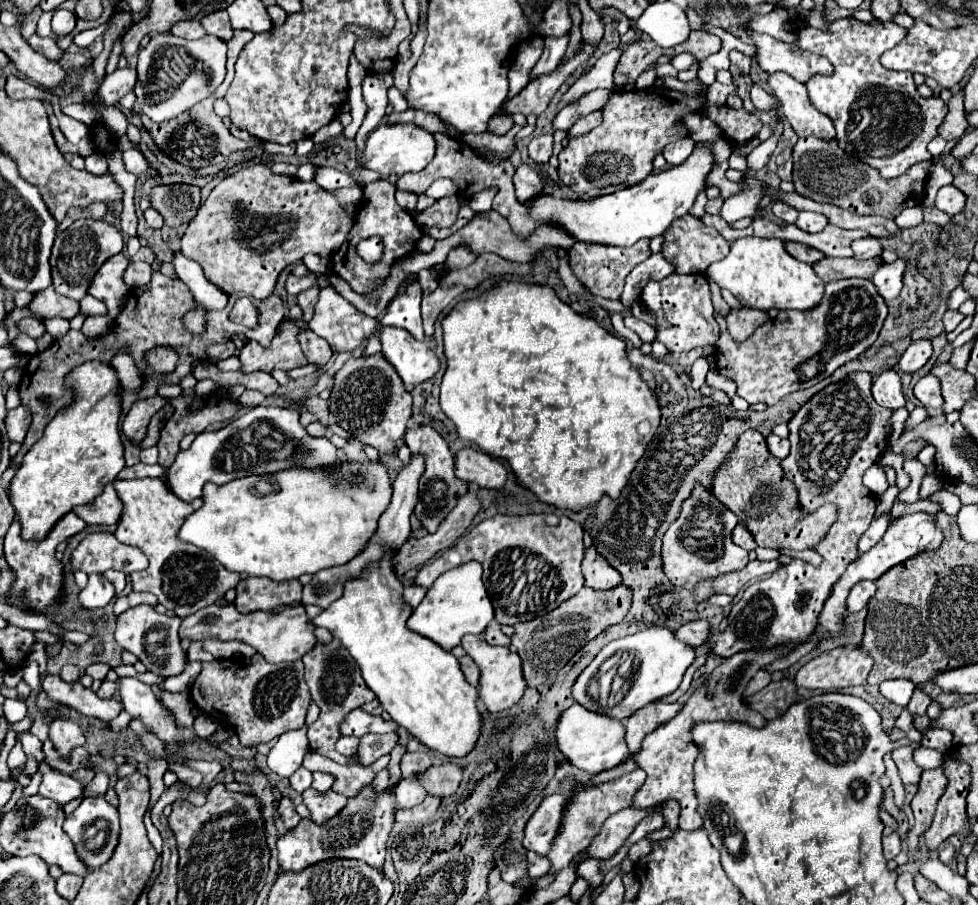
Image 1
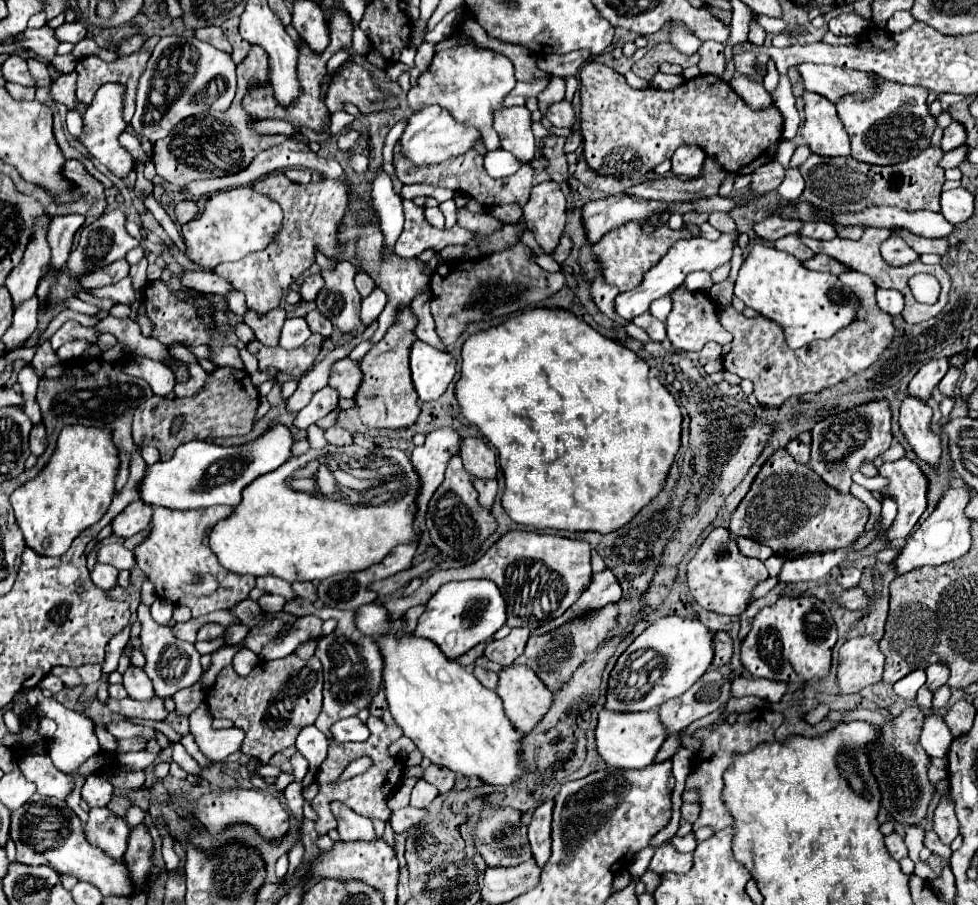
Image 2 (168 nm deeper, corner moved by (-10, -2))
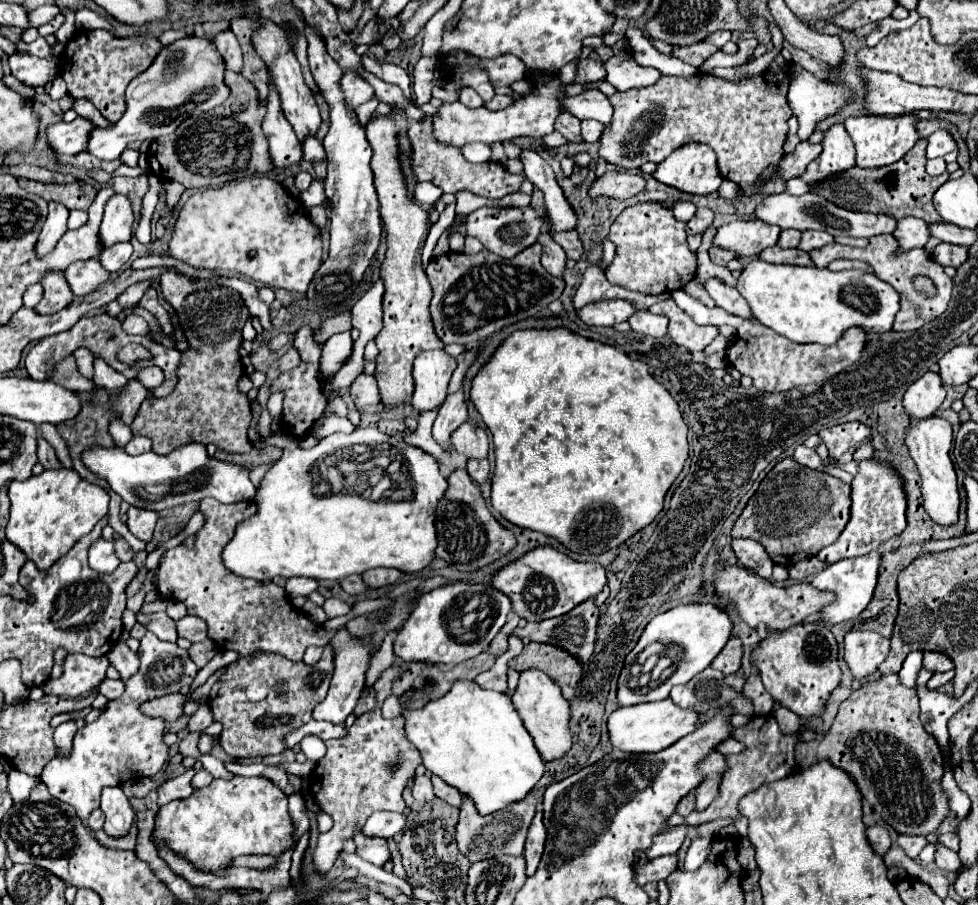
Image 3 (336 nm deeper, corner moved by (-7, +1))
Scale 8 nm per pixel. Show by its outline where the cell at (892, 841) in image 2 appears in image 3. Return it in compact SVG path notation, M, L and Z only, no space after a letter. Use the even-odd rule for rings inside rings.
M870 826L866 830L866 836L868 836L874 852L880 854L880 856L886 856L888 850L892 848L892 838L890 838L890 834L884 826Z

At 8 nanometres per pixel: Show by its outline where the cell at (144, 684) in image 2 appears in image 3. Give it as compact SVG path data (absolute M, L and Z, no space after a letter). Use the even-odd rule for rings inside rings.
M118 642L110 652L108 652L108 660L110 664L120 672L120 678L126 682L128 678L132 678L140 666L138 656L134 652L130 652L130 648L124 642Z

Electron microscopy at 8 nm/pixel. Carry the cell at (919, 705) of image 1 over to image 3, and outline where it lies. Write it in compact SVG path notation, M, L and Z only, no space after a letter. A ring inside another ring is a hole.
M924 652L924 668L930 672L946 672L952 670L954 664L942 652Z

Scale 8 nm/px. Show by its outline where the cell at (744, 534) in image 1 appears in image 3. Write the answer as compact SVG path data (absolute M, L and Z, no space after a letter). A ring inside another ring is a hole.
M734 538L734 540L732 540L732 548L734 548L734 554L736 554L736 558L738 558L738 564L742 564L742 566L746 566L746 568L754 568L762 578L770 580L774 562L770 560L770 556L768 556L768 552L762 548L762 544L758 544L756 540Z

